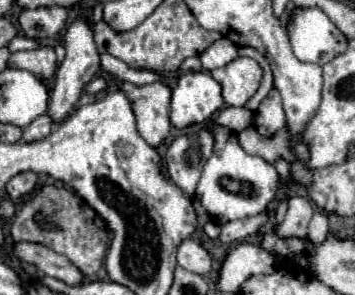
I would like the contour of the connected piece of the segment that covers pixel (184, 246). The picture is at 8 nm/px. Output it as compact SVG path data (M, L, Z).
M185 239L177 249L177 265L197 275L207 275L211 271L211 255L197 241Z

